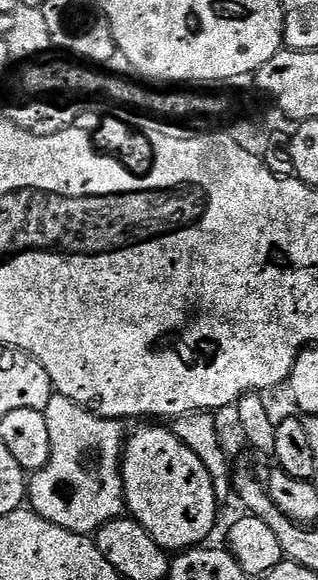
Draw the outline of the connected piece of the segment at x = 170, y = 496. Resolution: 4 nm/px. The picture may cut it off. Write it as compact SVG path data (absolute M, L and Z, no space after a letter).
M144 423L136 434L129 436L122 454L122 479L124 480L124 504L131 520L140 524L165 551L183 551L205 544L204 541L216 529L216 489L206 463L176 438L171 428L163 429L160 423Z

